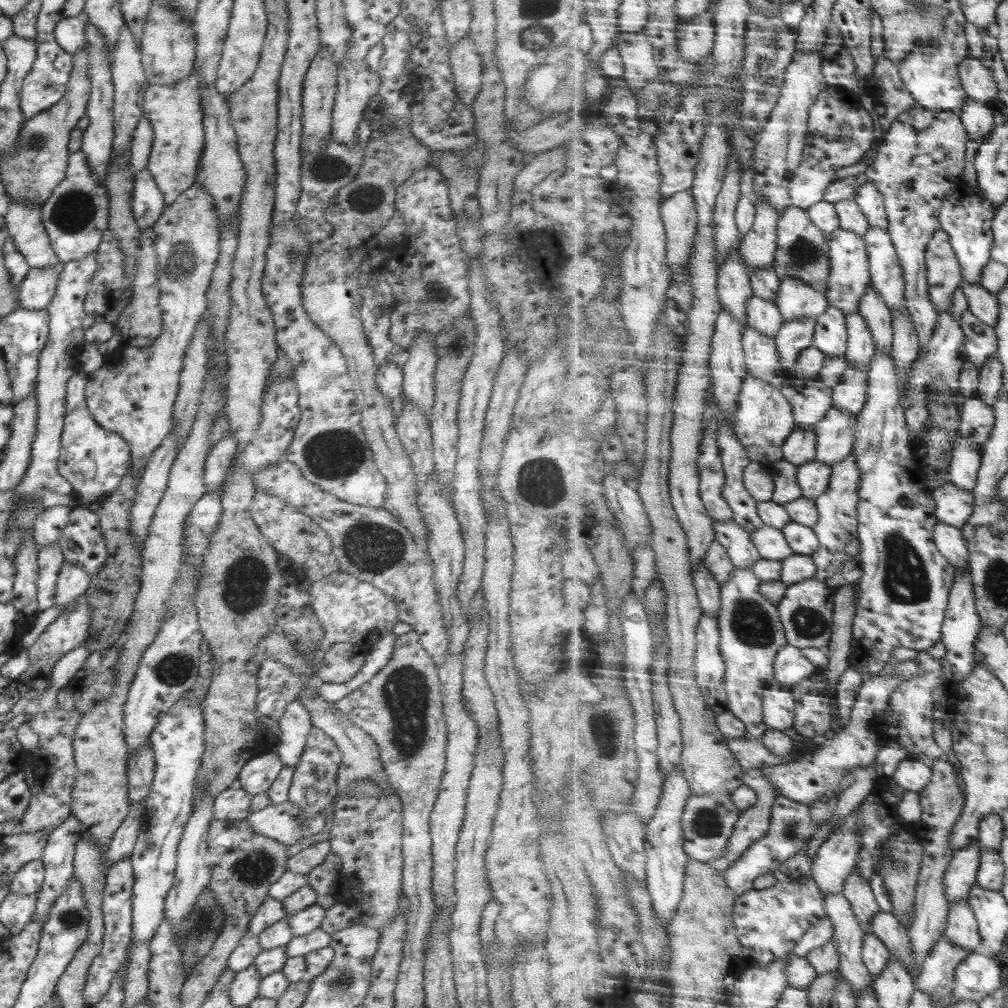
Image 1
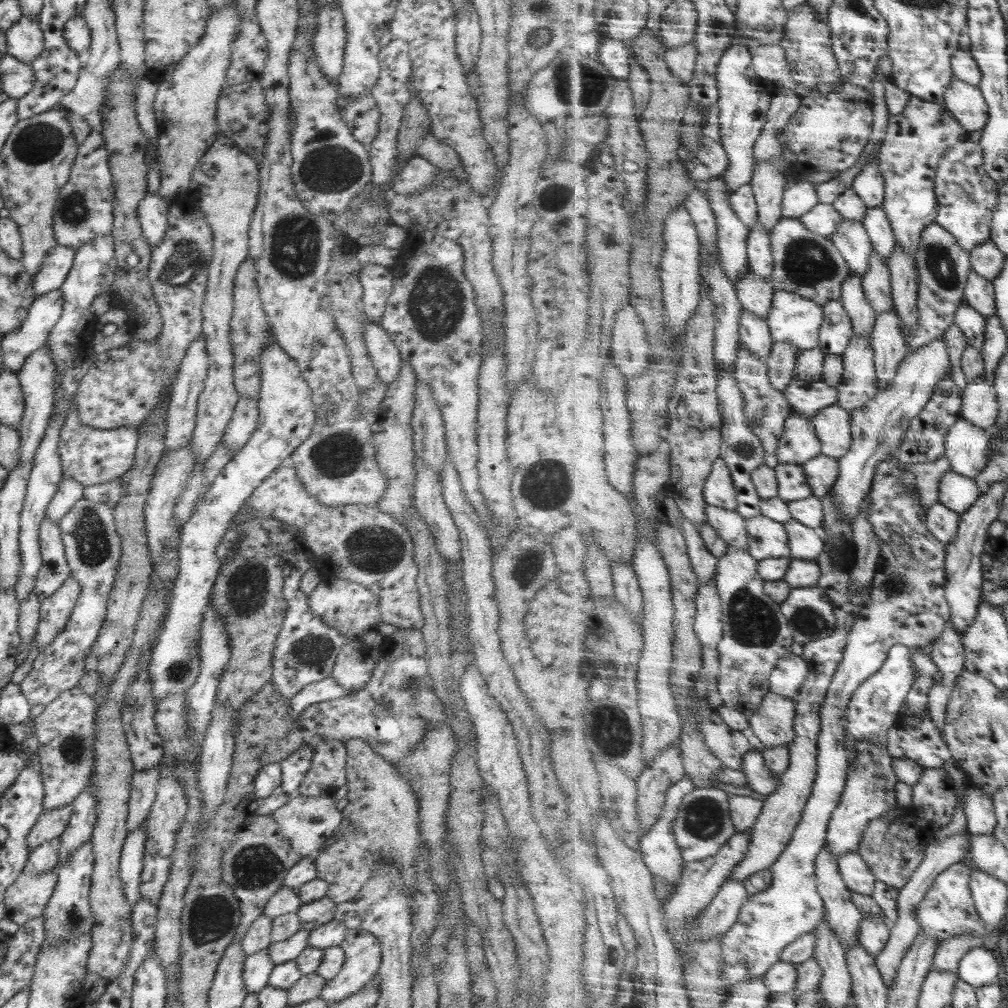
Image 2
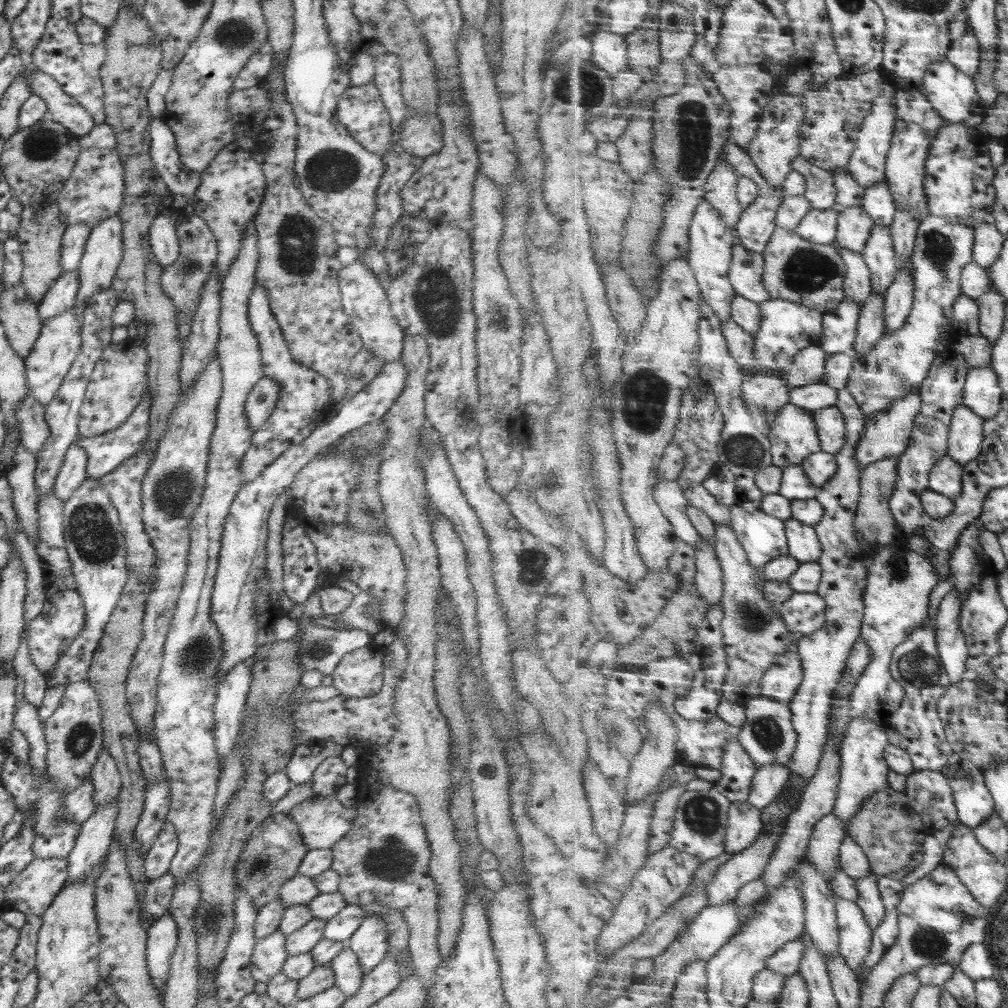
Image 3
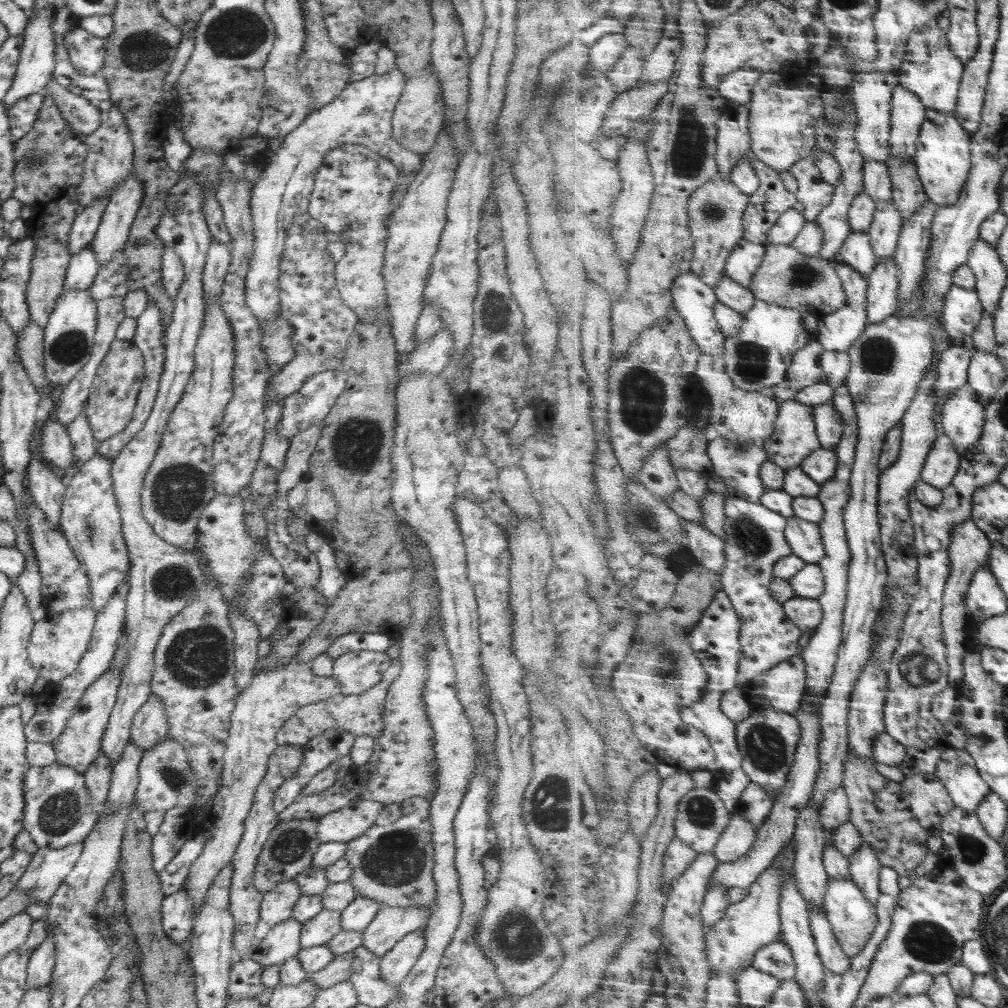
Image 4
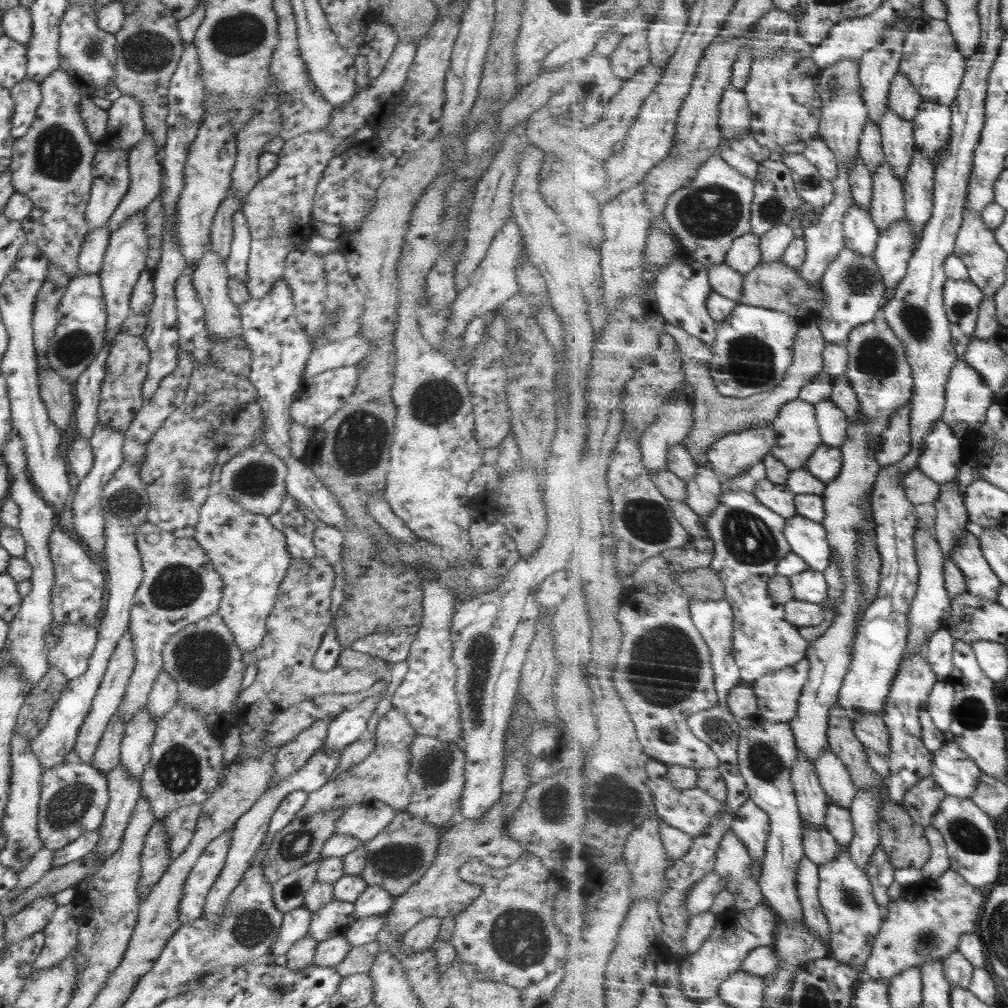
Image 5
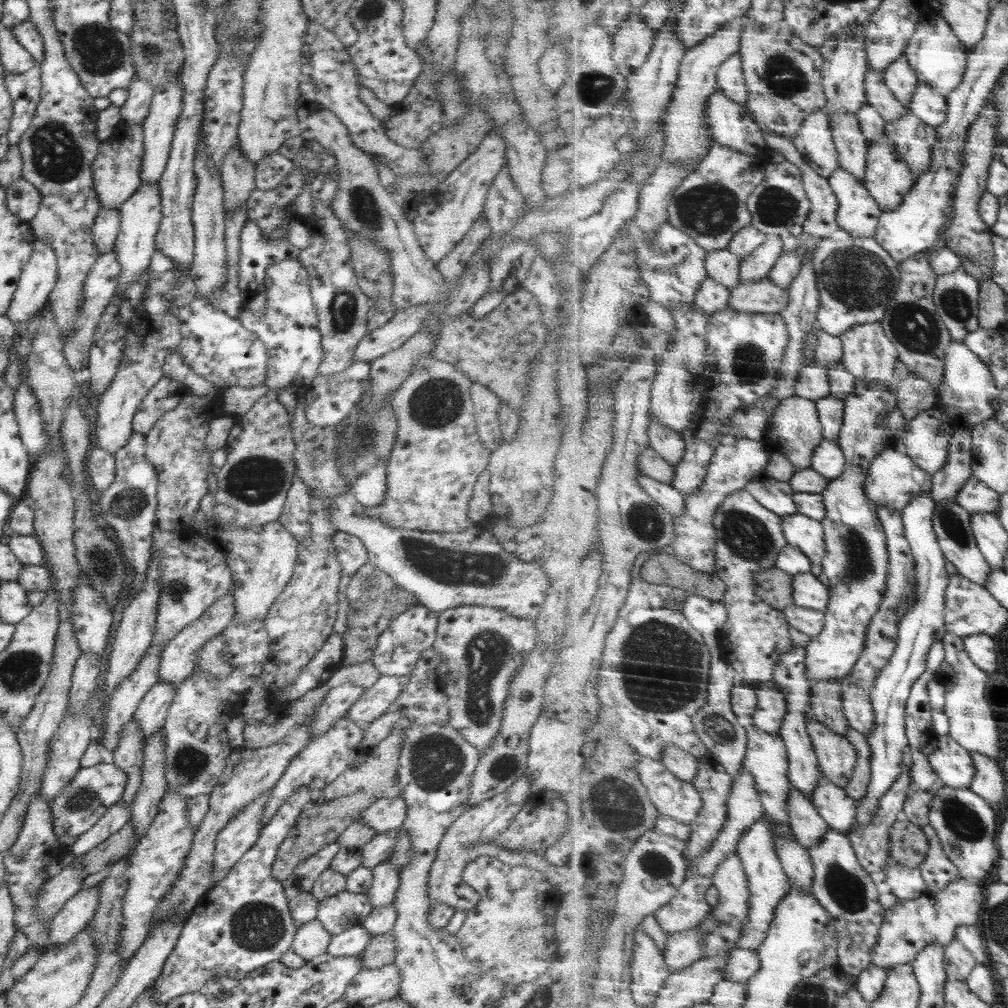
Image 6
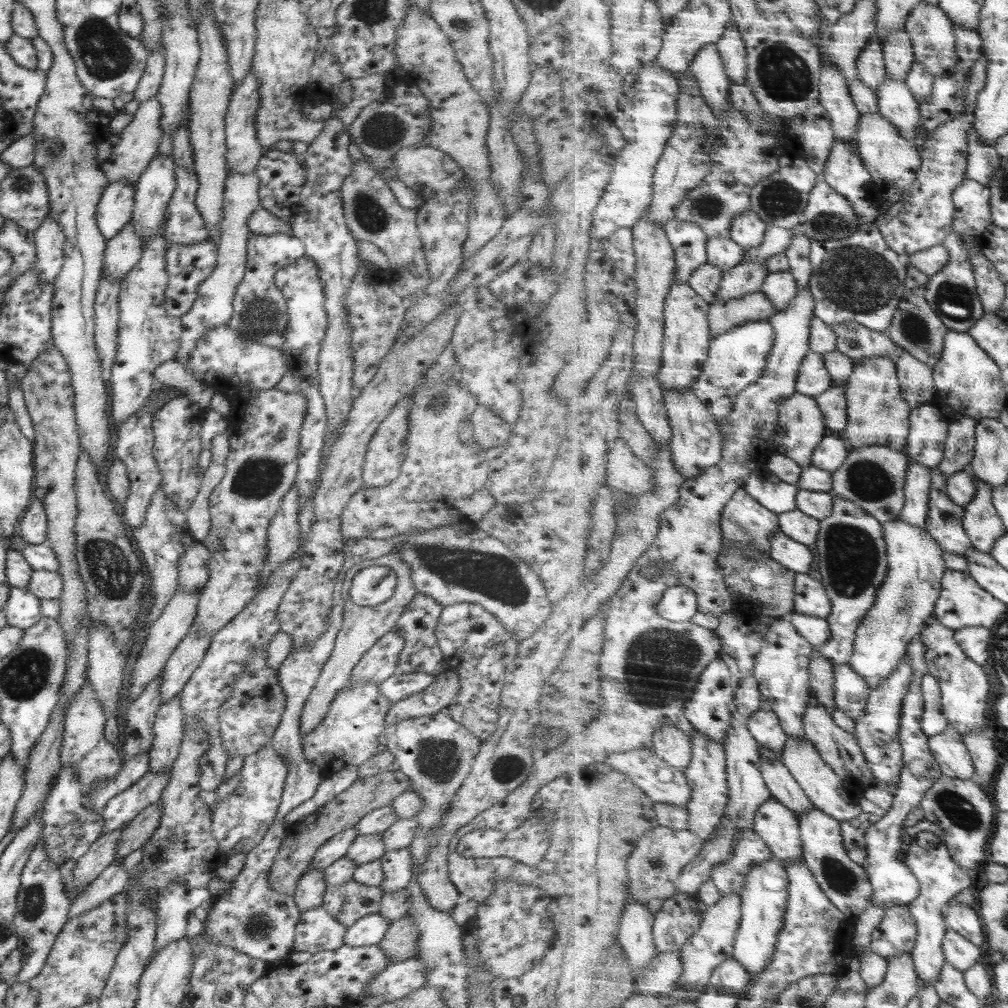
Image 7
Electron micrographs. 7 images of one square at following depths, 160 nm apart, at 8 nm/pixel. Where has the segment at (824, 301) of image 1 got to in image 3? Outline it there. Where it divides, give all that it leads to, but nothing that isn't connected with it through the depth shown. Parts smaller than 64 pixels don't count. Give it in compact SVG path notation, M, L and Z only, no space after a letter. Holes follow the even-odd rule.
M773 298L761 305L761 313L763 325L756 334L757 365L753 368L755 375L766 369L785 372L794 364L799 353L822 342L825 331L823 325L825 314L822 311L794 301Z

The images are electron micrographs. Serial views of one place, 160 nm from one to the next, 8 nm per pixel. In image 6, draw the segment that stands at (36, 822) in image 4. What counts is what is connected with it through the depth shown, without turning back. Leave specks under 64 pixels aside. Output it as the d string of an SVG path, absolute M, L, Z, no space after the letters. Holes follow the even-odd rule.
M101 762L91 767L80 767L71 781L51 802L53 833L56 836L61 836L61 834L79 836L90 830L113 804L121 800L126 781L126 773L114 763Z

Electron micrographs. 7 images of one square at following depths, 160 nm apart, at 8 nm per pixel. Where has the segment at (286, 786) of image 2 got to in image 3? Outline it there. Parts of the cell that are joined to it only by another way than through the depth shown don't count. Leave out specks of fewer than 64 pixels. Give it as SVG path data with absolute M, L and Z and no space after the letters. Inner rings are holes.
M328 740L300 742L295 745L295 751L284 771L294 784L308 782L313 777L316 767L325 758L340 755L344 747Z

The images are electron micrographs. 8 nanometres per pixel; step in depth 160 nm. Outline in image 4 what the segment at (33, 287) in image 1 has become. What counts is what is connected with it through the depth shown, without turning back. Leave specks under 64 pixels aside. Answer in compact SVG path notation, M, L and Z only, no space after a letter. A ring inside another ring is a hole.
M111 188L106 196L95 200L90 206L86 206L78 212L69 232L68 250L71 256L80 253L85 246L89 246L89 243L92 242L102 220L102 213L115 190L116 188Z

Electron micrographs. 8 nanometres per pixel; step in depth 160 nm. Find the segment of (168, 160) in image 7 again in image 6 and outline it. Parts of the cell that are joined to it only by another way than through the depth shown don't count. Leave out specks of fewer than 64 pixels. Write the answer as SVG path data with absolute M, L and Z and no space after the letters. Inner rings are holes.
M142 182L138 190L119 206L119 213L120 230L113 246L114 253L116 253L116 261L121 266L121 273L114 296L114 303L116 305L121 300L121 294L123 294L125 286L134 282L137 276L140 276L147 270L152 256L157 250L155 247L155 236L162 220L159 184Z

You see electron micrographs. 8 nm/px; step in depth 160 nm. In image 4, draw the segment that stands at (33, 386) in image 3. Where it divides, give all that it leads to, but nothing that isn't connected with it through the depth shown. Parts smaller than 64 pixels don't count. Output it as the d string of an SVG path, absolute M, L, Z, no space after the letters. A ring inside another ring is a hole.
M89 288L84 290L64 290L57 298L55 308L50 313L43 328L43 355L45 377L51 386L68 384L79 370L87 364L97 327L97 306L90 296Z

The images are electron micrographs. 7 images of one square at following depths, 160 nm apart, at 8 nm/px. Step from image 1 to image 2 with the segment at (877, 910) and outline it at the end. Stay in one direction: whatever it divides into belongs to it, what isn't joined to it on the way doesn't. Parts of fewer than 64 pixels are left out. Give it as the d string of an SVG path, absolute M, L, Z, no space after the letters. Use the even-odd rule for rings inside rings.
M858 852L845 854L839 859L843 877L853 892L873 896L876 883L879 881L870 865Z

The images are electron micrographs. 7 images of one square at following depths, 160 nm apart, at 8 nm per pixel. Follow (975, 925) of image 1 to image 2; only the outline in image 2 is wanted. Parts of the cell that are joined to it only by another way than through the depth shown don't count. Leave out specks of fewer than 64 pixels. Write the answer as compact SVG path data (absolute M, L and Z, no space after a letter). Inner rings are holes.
M974 936L952 938L951 941L944 942L942 946L939 946L934 960L934 970L959 974L962 960L966 955L981 947L984 947L984 938L974 938Z

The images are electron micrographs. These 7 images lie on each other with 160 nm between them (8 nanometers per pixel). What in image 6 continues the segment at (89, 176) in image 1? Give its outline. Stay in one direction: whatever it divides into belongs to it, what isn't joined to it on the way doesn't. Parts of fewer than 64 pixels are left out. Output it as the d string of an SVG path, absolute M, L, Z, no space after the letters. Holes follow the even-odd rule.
M134 78L132 84L127 86L126 104L119 108L120 115L122 115L121 126L143 123L148 117L155 90L156 86L152 86L147 80Z

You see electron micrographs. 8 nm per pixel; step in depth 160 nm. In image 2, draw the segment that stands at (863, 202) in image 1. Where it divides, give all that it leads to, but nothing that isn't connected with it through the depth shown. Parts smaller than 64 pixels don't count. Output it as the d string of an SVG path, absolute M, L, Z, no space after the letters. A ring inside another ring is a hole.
M871 160L856 178L853 189L866 201L868 208L883 206L887 197L887 179L880 160Z

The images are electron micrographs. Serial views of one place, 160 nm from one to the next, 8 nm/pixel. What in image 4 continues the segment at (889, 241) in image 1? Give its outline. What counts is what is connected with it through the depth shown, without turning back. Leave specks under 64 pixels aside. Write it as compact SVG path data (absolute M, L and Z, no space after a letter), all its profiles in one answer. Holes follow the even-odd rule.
M869 160L865 164L865 190L878 202L891 202L894 198L893 178L887 162Z

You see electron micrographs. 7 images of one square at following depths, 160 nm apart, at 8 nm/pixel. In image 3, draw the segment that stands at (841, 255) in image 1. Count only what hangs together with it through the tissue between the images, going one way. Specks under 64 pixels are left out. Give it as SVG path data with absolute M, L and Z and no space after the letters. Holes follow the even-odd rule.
M864 206L842 211L836 245L864 254L875 229L875 219Z

